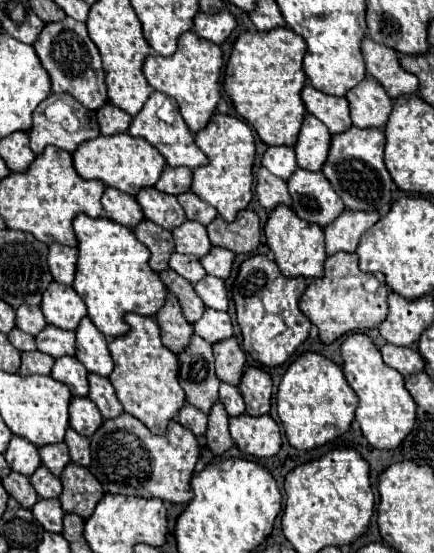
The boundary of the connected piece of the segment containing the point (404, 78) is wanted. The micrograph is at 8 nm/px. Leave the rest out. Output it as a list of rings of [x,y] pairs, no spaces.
[[[364,37],[362,57],[366,63],[366,73],[372,75],[392,99],[404,93],[416,93],[418,79],[400,67],[398,53],[394,49],[378,45],[370,37]]]

